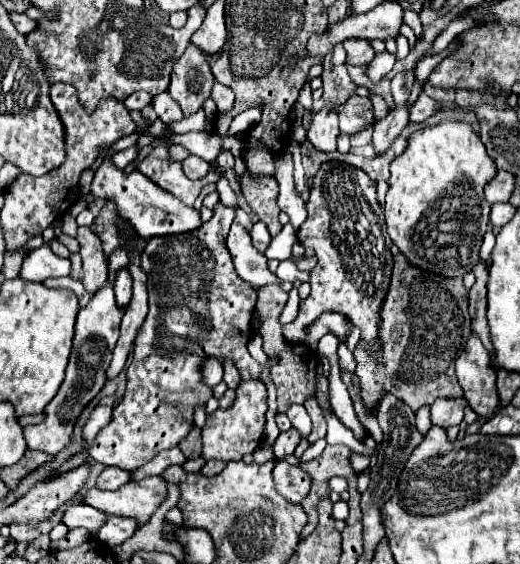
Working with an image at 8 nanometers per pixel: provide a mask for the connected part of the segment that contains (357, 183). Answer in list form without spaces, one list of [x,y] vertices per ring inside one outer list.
[[[323,162],[311,180],[307,220],[297,230],[297,240],[315,250],[317,264],[311,270],[311,294],[301,302],[299,316],[283,326],[283,336],[291,342],[305,342],[307,330],[317,316],[325,308],[333,308],[361,330],[367,344],[379,340],[379,308],[383,308],[383,296],[387,296],[391,282],[393,254],[373,180],[351,164]]]

